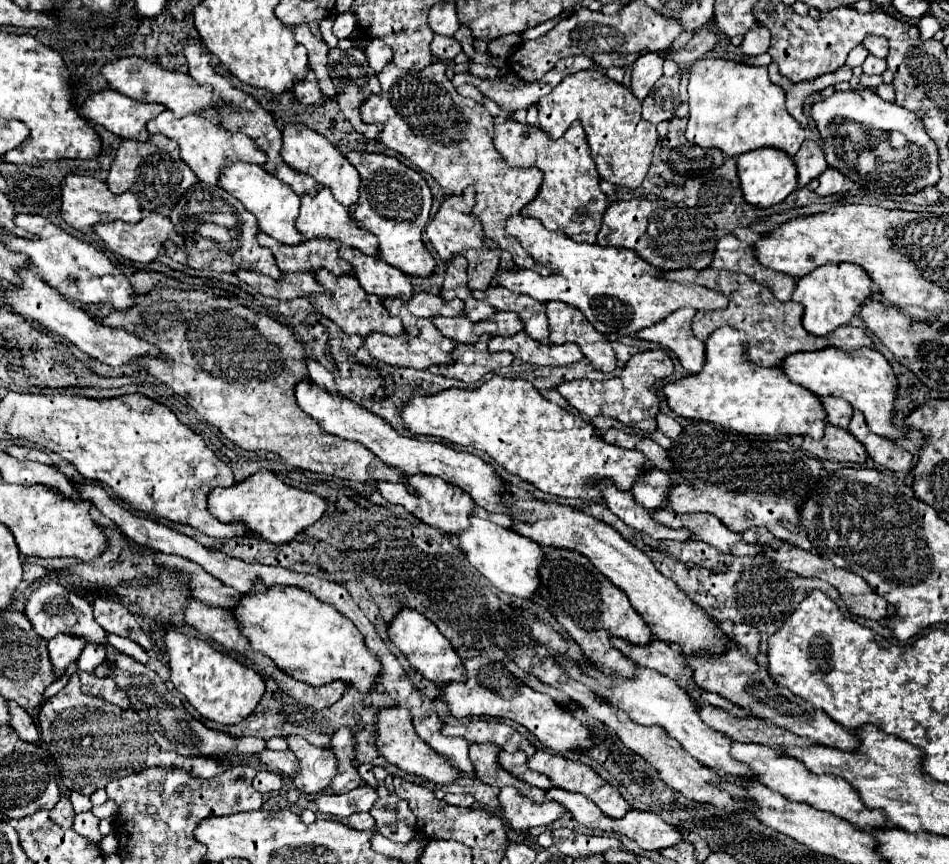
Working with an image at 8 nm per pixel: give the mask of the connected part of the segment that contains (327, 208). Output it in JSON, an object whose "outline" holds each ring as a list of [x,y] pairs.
{"outline":[[[321,187],[315,195],[309,195],[309,193],[301,195],[301,209],[299,209],[299,217],[295,221],[295,227],[299,229],[301,235],[305,235],[305,239],[311,239],[311,237],[341,239],[341,243],[355,247],[365,255],[377,255],[377,239],[369,231],[359,229],[355,225],[355,221],[351,221],[347,207],[337,203],[327,187]]]}

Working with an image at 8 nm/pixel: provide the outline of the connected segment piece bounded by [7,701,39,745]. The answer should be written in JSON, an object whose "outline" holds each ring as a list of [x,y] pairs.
{"outline":[[[9,701],[7,707],[9,707],[9,715],[11,715],[11,727],[17,731],[19,739],[37,745],[39,731],[35,727],[33,719],[27,715],[27,711],[25,709],[19,709],[19,705],[15,705],[15,701]]]}

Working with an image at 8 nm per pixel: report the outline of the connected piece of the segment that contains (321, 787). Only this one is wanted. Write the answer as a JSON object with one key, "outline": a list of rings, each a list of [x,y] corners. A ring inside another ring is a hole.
{"outline":[[[287,737],[289,749],[299,757],[299,773],[295,777],[295,787],[303,793],[317,795],[325,791],[337,773],[337,761],[331,749],[321,749],[307,743],[303,737]]]}

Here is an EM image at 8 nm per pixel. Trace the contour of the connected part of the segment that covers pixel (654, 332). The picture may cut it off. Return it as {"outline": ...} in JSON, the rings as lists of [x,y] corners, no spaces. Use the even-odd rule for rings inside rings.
{"outline":[[[691,307],[677,309],[675,313],[671,313],[671,317],[665,317],[663,321],[659,321],[659,325],[651,325],[639,331],[637,337],[671,349],[687,373],[697,373],[703,367],[705,347],[691,333],[693,315],[695,315],[695,309]]]}

